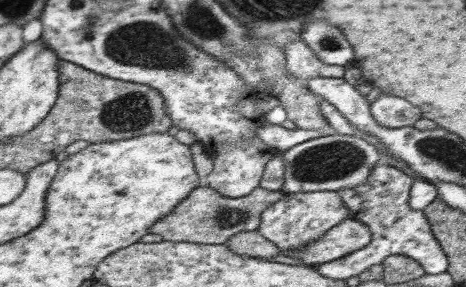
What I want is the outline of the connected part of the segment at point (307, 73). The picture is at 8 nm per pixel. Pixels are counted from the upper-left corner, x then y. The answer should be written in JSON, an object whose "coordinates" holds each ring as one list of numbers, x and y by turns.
{"coordinates":[[301,39,290,41,284,46,284,50,286,70,294,78,308,80,310,78,318,78,318,76,320,78,343,77,344,66,320,63,320,60,312,54]]}

